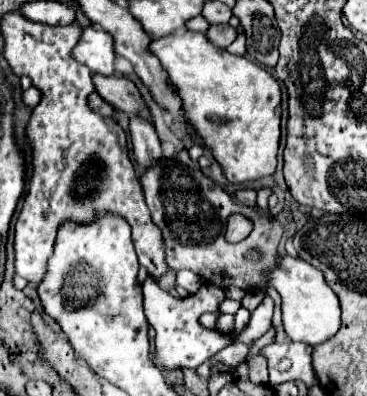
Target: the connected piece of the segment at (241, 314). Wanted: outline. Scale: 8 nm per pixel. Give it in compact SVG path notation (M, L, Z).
M243 306L237 311L234 316L234 328L231 331L233 334L239 334L242 330L245 329L246 325L249 322L250 312L246 310Z

